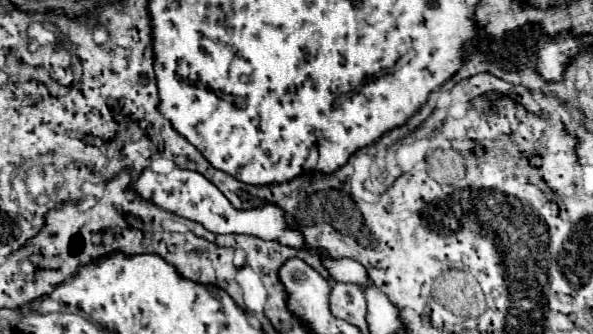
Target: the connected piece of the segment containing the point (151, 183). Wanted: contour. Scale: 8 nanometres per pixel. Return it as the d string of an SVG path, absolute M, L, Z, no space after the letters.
M145 168L133 182L131 188L147 202L153 202L155 206L175 214L175 216L183 216L187 220L195 220L199 224L203 224L209 232L215 234L249 234L249 236L257 236L261 240L275 240L283 246L295 248L295 250L313 250L307 242L305 236L301 236L301 232L289 228L289 222L285 220L285 212L281 212L281 208L277 208L277 204L261 204L257 208L249 208L249 210L239 210L233 208L233 204L223 196L223 192L211 184L203 174L195 172L195 170L187 170L187 168L173 168L169 174L157 174L149 168Z

